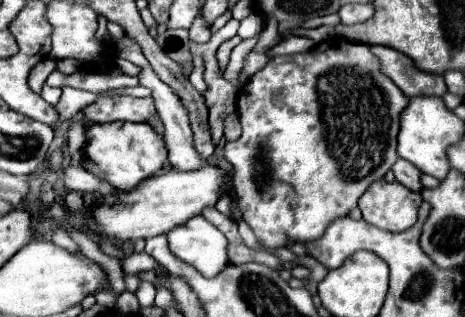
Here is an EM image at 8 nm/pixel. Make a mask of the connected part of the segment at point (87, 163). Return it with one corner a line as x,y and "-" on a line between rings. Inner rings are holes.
108,122
92,124
86,128
86,152
82,154
82,166
106,180
116,190
132,190
144,178
164,174
172,166
168,164
168,152
164,148
164,138
154,132
150,124
136,122

